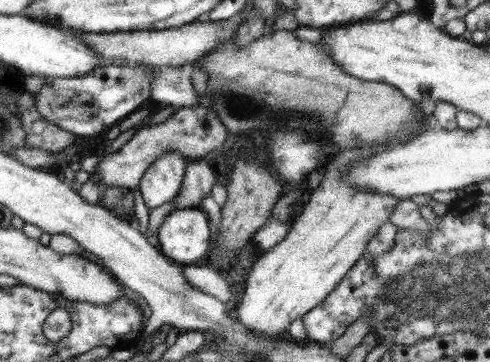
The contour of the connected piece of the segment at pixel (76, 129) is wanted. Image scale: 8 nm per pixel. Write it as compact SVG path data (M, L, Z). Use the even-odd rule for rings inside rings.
M107 65L97 67L87 75L73 79L49 79L39 93L35 93L35 109L43 119L61 127L75 137L91 137L107 131L141 107L151 105L151 69L141 65Z

